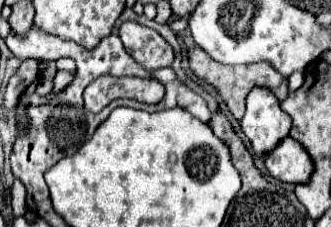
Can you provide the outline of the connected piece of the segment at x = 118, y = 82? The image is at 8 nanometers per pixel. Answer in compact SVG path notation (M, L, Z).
M101 76L84 91L84 105L88 111L98 113L114 99L136 99L140 103L160 103L164 97L162 83L138 77Z

